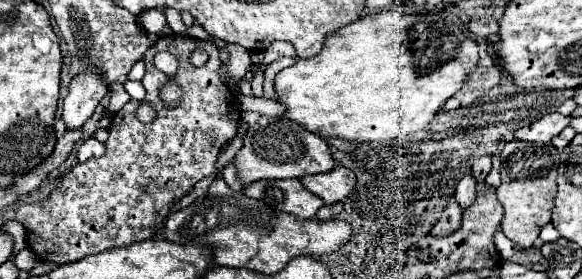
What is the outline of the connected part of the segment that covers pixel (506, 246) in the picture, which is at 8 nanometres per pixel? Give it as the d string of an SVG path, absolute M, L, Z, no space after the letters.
M498 231L496 233L496 247L498 247L498 251L500 251L500 257L506 261L506 259L510 259L514 253L516 253L516 245L502 233L502 231Z

